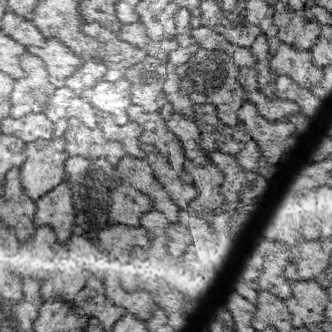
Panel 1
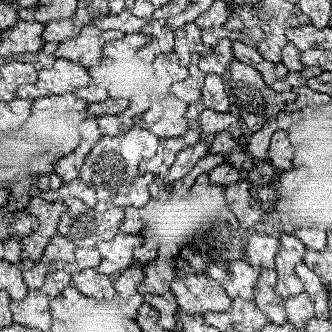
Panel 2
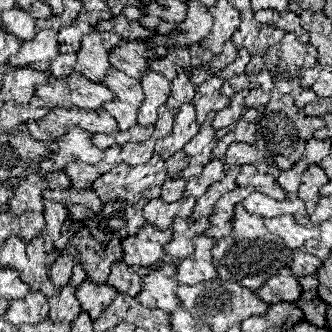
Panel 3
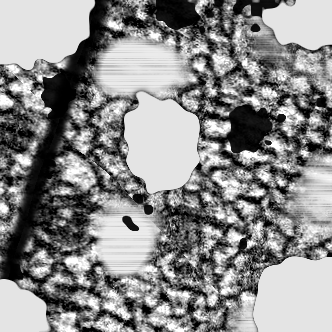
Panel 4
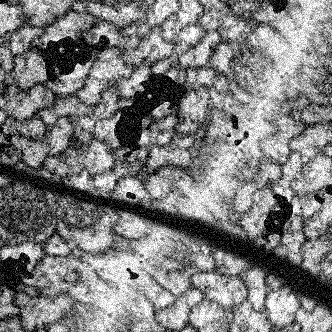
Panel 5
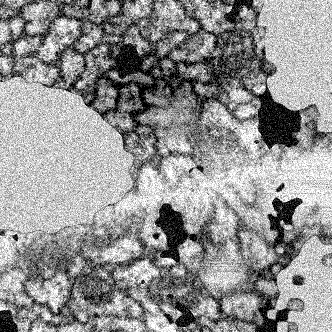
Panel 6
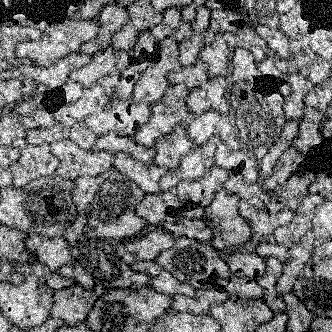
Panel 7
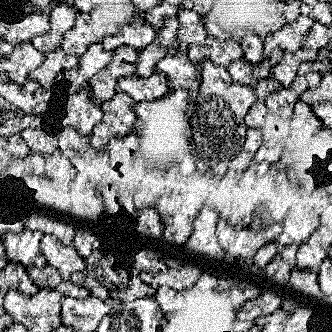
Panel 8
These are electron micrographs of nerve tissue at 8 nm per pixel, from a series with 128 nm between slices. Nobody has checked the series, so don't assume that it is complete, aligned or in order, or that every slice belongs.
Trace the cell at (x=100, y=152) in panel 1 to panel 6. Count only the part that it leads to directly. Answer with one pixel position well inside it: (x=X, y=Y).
(x=189, y=252)

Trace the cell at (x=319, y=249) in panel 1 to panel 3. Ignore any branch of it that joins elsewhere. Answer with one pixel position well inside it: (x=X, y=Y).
(x=326, y=34)

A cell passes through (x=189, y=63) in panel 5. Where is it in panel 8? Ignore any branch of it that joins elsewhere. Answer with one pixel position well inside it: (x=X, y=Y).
(x=203, y=0)

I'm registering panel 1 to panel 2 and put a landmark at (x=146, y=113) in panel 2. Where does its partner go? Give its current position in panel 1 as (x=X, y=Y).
(x=261, y=118)

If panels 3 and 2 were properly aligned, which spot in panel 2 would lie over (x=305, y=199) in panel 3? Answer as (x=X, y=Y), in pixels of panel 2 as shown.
(x=275, y=170)

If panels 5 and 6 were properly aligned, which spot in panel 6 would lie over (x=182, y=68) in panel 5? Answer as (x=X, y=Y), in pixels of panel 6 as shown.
(x=168, y=63)

